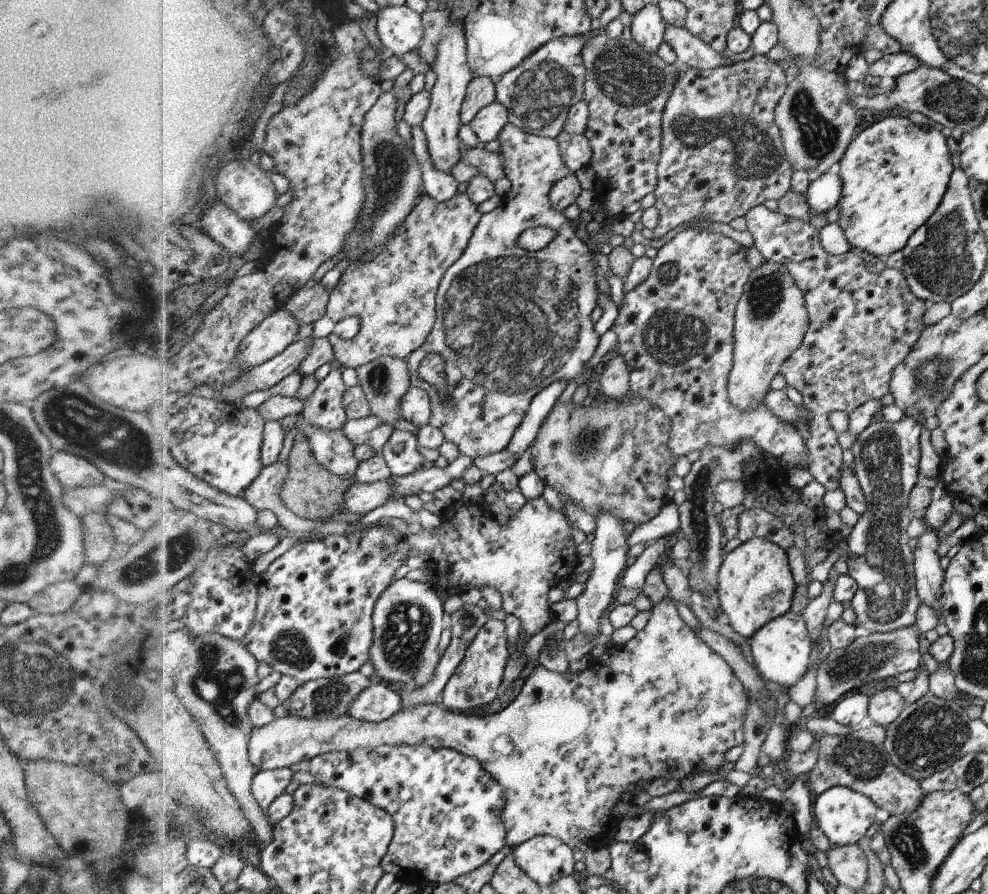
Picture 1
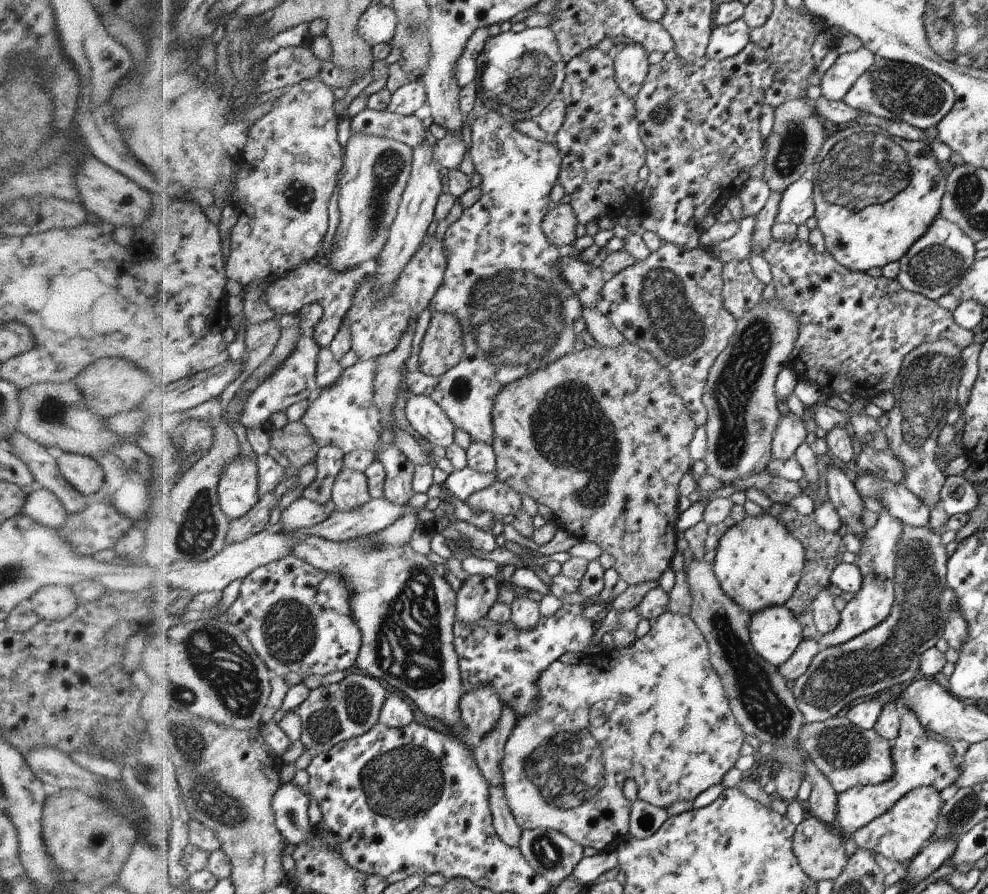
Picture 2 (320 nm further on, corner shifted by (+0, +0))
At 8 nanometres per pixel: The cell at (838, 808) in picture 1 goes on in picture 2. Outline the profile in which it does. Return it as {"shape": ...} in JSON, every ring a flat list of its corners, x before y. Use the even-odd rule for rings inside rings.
{"shape":[[901,708,901,722,899,734,892,741,894,758,894,776,878,785,851,787,849,791,837,794,836,802,836,827,845,838,852,837,854,832,872,823,878,816,884,815,905,795,914,788,933,787,942,792,947,786,954,785,960,776,959,757,952,754,956,752,950,744,930,738,921,725,914,710]]}

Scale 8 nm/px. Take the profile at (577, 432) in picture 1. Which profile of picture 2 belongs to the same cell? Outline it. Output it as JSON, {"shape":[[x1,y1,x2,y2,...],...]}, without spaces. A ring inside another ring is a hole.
{"shape":[[624,340,618,348,608,348,602,345,587,346,580,352,566,354,548,368,534,370,520,380,508,384,497,399,493,408,494,444,493,450,496,456,496,478,499,482,508,484,512,490,521,496,533,498,538,505,548,506,554,512,554,522,560,530,566,530,568,534,576,536,579,542,594,542,600,546,602,553,614,556,614,568,620,579,628,585,640,585,648,582,659,582,662,574,670,568,670,560,676,552,676,520,678,520,678,482,692,466,692,460,688,456,688,444,694,434,694,420,682,397,674,390,670,382,668,370,658,364,658,360,652,354,630,344]]}

